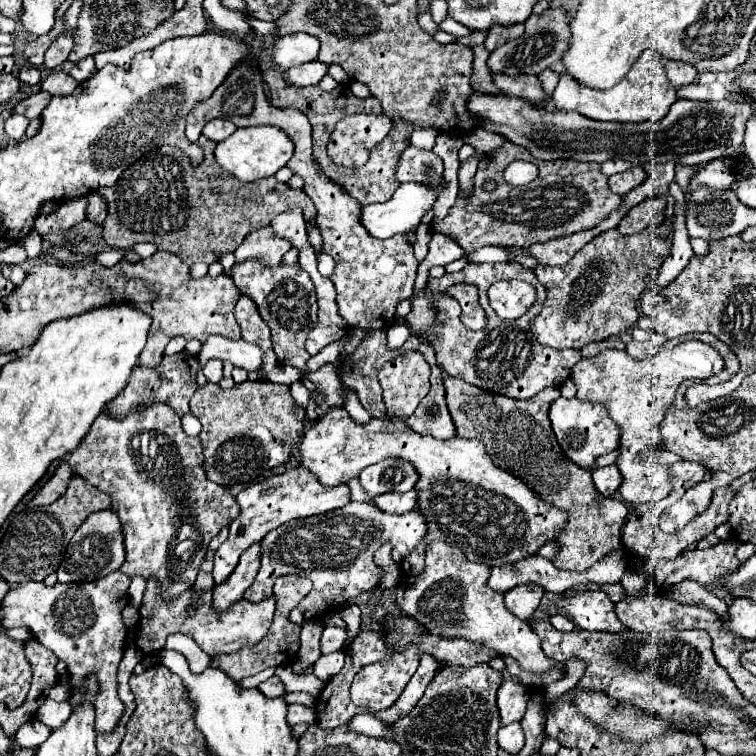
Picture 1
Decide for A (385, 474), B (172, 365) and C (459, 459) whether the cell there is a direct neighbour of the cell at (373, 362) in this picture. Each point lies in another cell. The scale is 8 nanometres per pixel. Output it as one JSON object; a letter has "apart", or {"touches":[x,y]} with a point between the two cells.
{"A":"apart","B":"apart","C":{"touches":[382,390]}}

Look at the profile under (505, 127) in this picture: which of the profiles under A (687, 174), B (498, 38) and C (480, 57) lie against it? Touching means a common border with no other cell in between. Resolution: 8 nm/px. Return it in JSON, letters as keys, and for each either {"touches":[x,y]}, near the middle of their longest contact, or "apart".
{"A":{"touches":[686,164]},"B":"apart","C":{"touches":[486,93]}}

